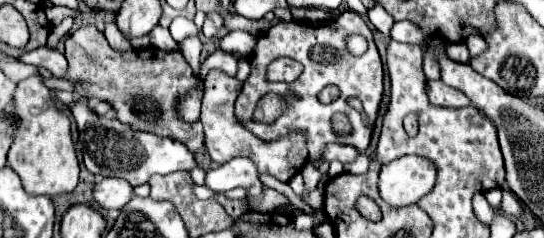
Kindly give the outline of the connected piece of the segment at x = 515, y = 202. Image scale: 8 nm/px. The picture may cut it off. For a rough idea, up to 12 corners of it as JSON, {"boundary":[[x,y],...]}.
{"boundary":[[503,188],[499,210],[521,216],[521,202],[511,190]]}

